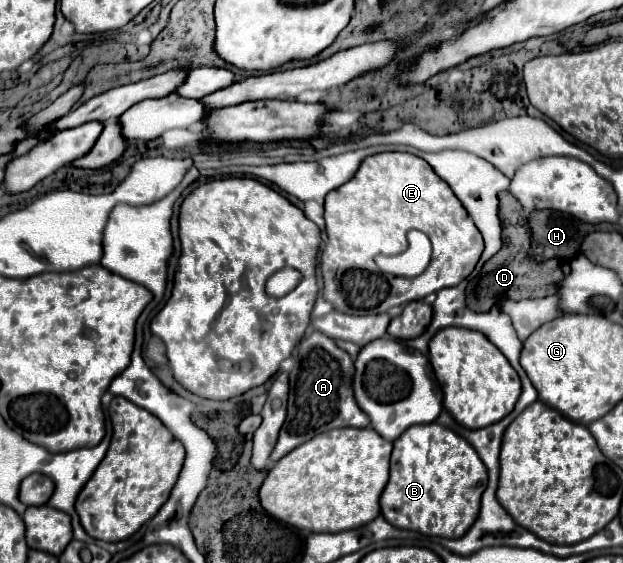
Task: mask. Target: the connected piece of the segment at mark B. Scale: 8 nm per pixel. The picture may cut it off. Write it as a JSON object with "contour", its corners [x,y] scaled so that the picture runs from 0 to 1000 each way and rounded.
{"contour":[[[668,755],[632,783],[626,854],[610,883],[616,922],[642,940],[735,957],[764,925],[783,840],[761,794],[713,755]]]}

